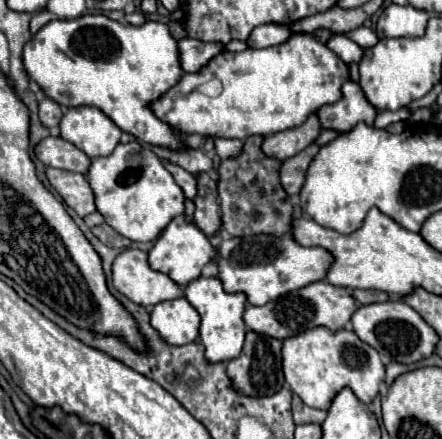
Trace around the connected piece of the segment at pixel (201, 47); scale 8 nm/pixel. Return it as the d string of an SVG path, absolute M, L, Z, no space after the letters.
M182 38L178 40L178 50L180 50L180 62L184 72L198 72L200 68L204 68L204 64L208 64L208 60L212 60L212 56L224 52L224 44Z

